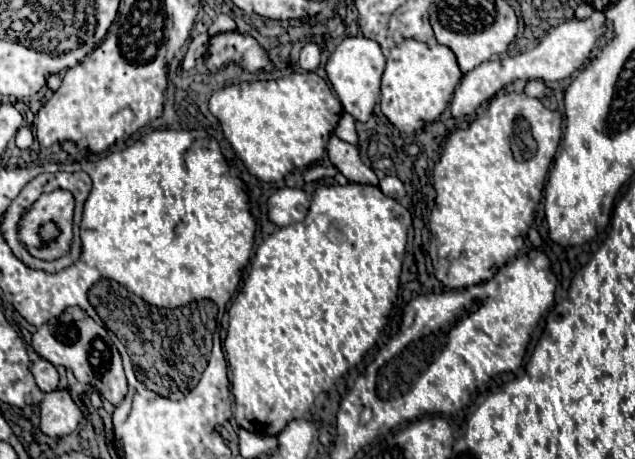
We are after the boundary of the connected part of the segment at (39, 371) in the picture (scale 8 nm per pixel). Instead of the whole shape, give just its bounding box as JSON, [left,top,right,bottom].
[31,358,59,392]

